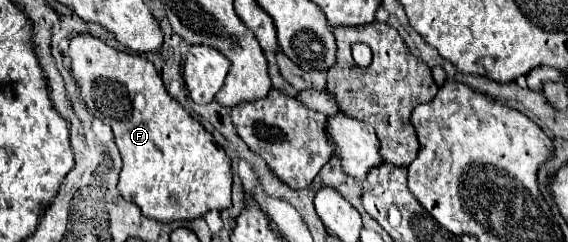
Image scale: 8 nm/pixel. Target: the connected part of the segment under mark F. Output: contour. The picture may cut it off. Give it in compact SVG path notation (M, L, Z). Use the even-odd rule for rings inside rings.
M76 34L64 54L72 58L72 72L80 82L88 110L114 132L124 162L118 182L124 200L138 204L144 216L160 222L194 220L208 210L226 210L232 206L228 154L218 148L214 136L168 94L148 58L114 50L90 34ZM138 92L144 98L142 110L134 108L134 96Z

